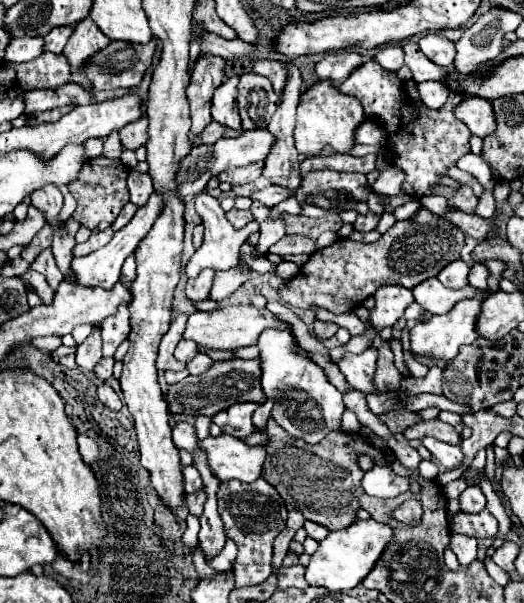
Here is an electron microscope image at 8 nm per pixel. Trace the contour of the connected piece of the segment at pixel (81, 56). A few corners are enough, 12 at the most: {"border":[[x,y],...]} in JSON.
{"border":[[87,16],[63,50],[73,66],[73,82],[91,90],[77,70],[111,40]]}

